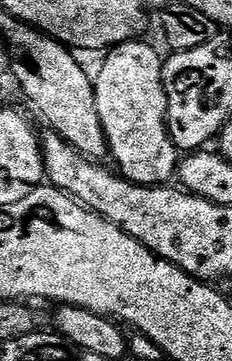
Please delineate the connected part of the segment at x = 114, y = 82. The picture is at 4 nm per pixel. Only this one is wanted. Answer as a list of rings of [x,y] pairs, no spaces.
[[[129,42],[117,44],[104,58],[104,65],[101,66],[100,73],[95,73],[94,83],[98,118],[102,122],[110,160],[113,160],[111,163],[118,169],[119,175],[130,181],[131,184],[167,185],[171,181],[168,179],[171,176],[173,179],[178,172],[178,149],[168,133],[168,103],[162,79],[162,56],[159,56],[148,44]]]

